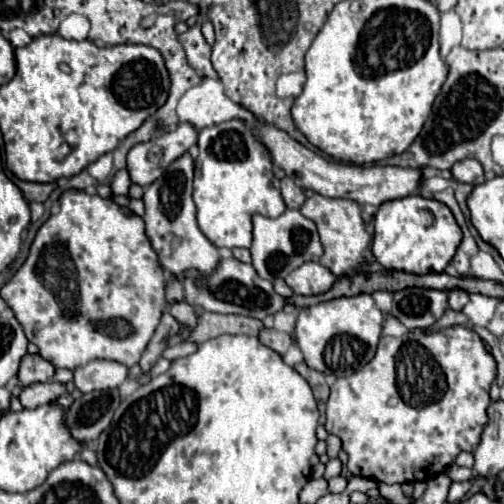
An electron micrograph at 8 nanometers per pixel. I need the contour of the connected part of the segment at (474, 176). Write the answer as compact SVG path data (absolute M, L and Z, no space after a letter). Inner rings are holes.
M474 158L460 160L452 166L452 174L458 182L468 182L468 184L480 184L484 182L484 170L482 164Z

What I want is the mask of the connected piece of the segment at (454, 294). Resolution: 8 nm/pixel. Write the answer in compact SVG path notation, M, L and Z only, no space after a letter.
M454 288L448 292L448 298L450 298L450 308L462 310L464 304L468 302L468 292L462 292L462 288Z

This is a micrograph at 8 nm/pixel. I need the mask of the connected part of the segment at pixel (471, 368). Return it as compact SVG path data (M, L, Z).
M448 326L434 334L418 330L400 338L382 336L374 360L350 376L338 378L330 388L326 430L342 440L352 476L404 484L410 482L412 468L414 480L428 480L444 472L460 452L472 452L474 446L478 446L482 428L486 426L486 408L490 406L490 386L494 378L496 360L484 350L480 336L464 326Z

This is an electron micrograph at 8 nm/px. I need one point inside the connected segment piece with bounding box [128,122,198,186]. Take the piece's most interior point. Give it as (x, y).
(146, 161)

